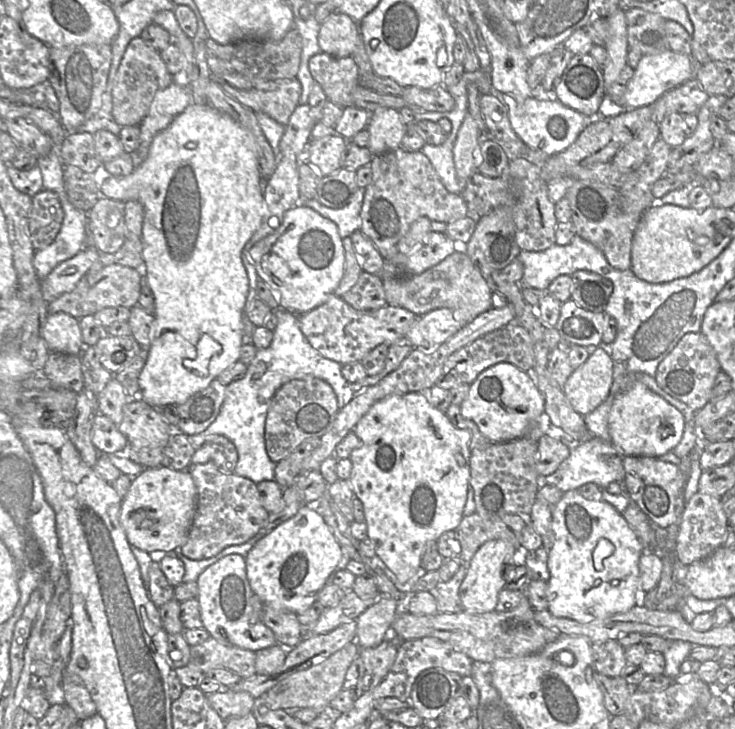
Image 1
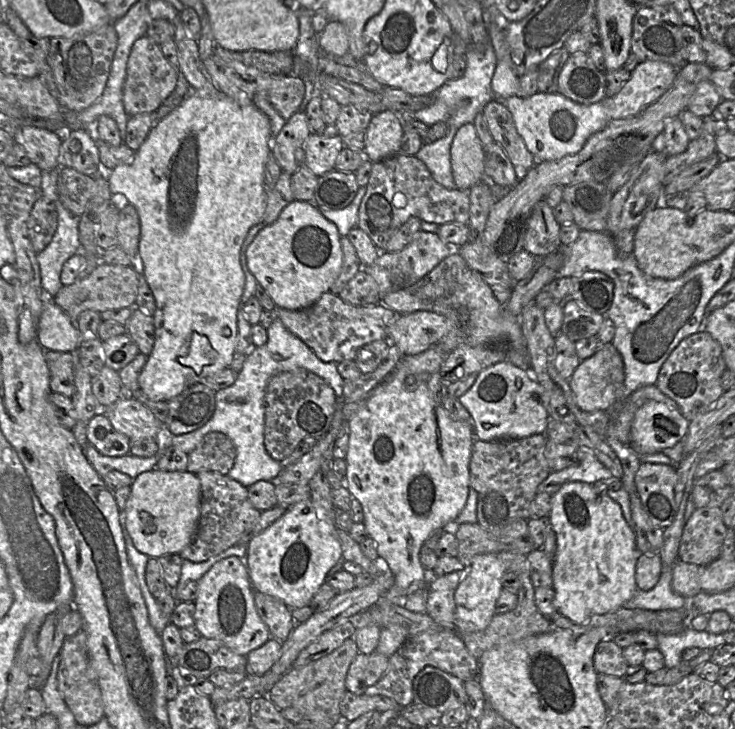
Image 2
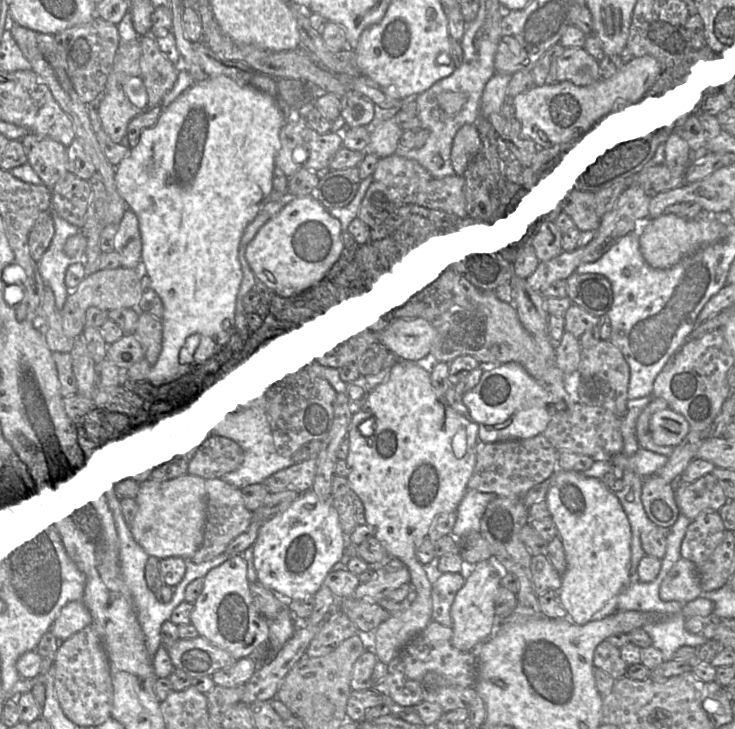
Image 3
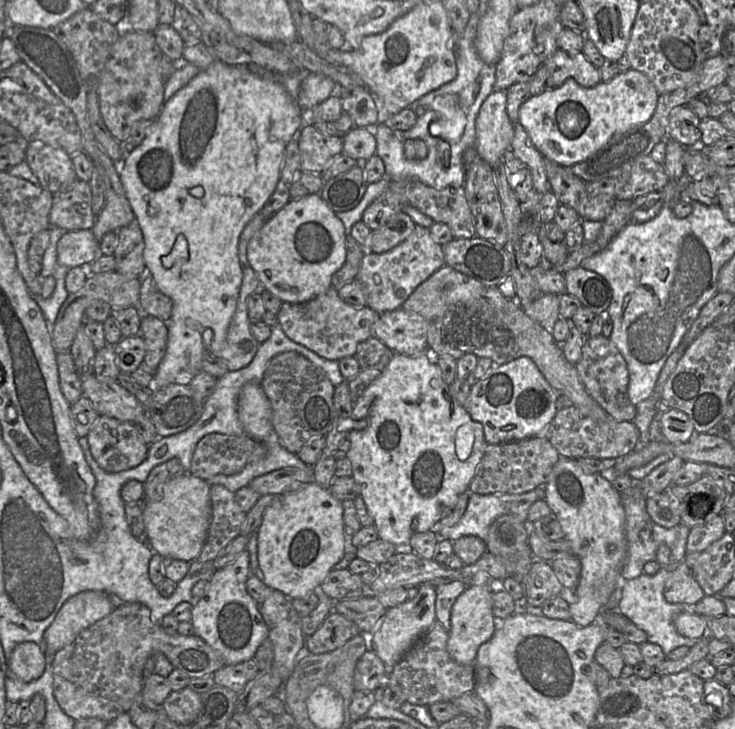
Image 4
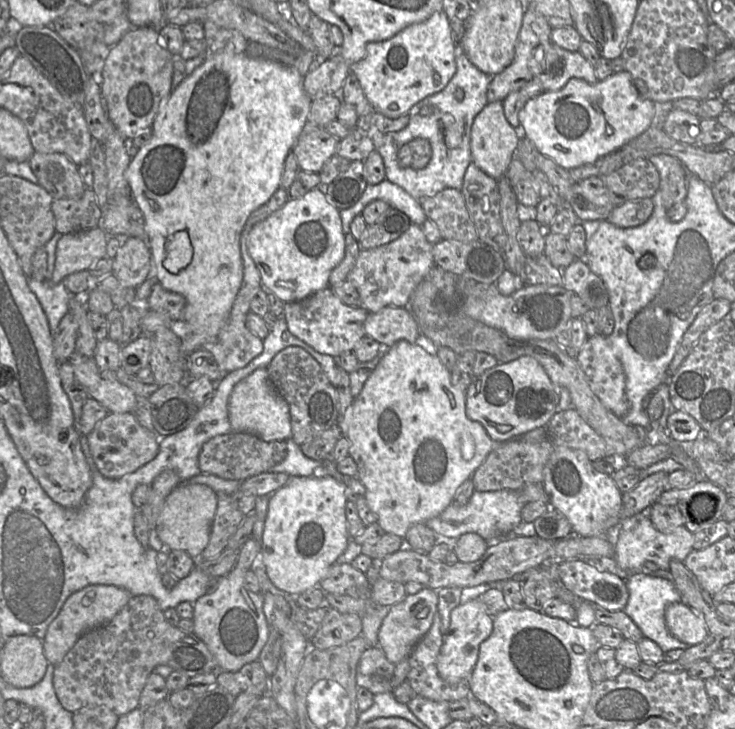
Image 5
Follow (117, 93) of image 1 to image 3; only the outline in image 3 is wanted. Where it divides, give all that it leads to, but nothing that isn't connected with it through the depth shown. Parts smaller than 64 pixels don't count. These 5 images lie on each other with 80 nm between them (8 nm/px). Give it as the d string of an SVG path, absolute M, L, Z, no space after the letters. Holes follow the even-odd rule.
M151 35L140 37L140 78L145 86L148 101L145 110L161 105L164 96L177 81L180 67L172 64L161 52L157 41Z

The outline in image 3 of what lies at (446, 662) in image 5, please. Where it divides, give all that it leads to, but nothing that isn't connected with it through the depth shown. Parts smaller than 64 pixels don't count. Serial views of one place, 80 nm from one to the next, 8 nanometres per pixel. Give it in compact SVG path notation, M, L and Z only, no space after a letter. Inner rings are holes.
M490 560L477 563L473 572L466 578L462 588L456 593L451 605L453 636L452 645L463 652L475 652L478 646L486 641L496 630L495 600L501 587L502 570Z

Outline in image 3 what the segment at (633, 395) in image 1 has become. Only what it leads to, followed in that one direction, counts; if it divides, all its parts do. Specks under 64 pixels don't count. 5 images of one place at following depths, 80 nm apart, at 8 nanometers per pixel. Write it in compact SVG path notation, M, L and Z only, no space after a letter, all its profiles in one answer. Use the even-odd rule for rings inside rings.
M670 408L655 412L649 422L652 439L659 446L678 446L690 430L685 417Z

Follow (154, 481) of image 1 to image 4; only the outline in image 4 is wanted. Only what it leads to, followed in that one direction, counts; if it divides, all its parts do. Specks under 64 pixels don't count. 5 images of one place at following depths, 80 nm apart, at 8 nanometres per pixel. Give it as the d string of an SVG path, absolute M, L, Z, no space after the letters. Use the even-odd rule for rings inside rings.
M185 472L163 484L159 500L142 501L146 541L154 553L188 563L197 559L207 539L212 516L210 486L206 480Z

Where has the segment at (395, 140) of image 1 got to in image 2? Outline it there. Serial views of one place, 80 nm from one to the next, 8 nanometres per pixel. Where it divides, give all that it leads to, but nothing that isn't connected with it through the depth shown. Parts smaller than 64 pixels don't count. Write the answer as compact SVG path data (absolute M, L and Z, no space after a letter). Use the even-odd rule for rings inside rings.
M385 109L373 114L366 129L364 148L369 161L378 162L399 153L403 133L397 113Z

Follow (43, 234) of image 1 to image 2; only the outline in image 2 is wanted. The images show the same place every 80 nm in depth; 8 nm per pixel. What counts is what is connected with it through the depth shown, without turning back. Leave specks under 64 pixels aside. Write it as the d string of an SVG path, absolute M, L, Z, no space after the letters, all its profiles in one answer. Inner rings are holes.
M41 196L34 204L28 220L28 235L36 255L51 243L57 228L56 206L46 197Z

